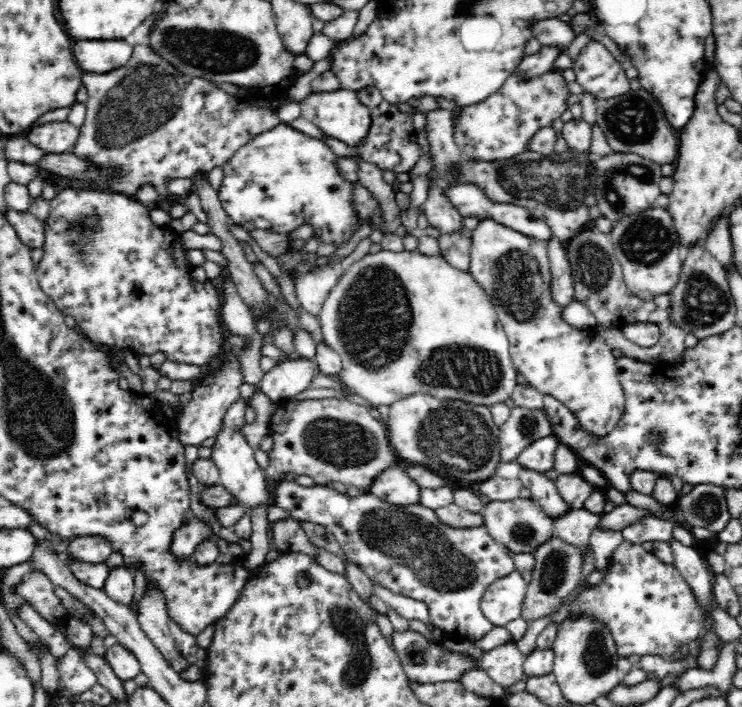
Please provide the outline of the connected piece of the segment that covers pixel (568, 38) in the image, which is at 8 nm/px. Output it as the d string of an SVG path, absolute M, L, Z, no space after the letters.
M556 18L536 22L532 31L543 47L549 46L559 50L559 52L567 51L572 46L572 42L579 36L578 31L574 31L565 21Z

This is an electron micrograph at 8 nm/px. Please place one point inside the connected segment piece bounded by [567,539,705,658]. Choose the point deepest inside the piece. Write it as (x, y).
(649, 609)

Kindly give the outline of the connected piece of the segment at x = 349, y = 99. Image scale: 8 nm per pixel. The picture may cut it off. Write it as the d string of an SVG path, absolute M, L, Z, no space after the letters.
M342 88L331 92L313 92L301 103L301 111L302 117L322 128L326 134L352 146L363 141L371 125L370 109L360 103L356 93Z

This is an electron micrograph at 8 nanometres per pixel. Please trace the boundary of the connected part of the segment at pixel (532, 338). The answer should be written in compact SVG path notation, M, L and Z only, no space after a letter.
M489 218L483 219L479 225L472 231L472 246L470 250L470 266L469 273L471 277L482 287L489 296L494 309L497 311L497 316L503 328L505 329L507 338L510 342L510 355L515 368L519 374L524 375L530 386L534 387L538 392L550 395L557 398L570 412L577 418L580 427L584 431L592 435L602 437L609 434L620 422L621 416L625 410L625 394L621 382L617 376L617 359L612 354L611 347L606 343L606 340L595 332L593 329L579 330L576 326L569 324L564 319L565 307L561 306L555 299L552 291L552 271L550 270L549 256L547 255L547 241L541 241L537 238L526 237L525 234L520 234L516 230L512 230L508 226L504 226L498 222L494 222Z

